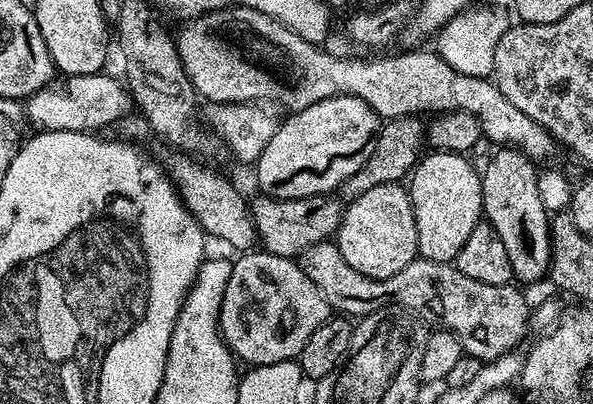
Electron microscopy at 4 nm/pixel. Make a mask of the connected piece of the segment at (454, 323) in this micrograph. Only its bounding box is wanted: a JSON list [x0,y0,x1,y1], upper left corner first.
[297,241,533,361]

